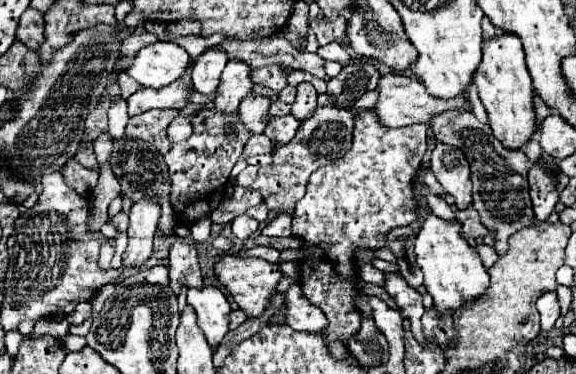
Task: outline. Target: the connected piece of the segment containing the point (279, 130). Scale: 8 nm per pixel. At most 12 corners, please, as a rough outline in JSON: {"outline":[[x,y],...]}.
{"outline":[[291,114],[269,118],[263,134],[275,148],[293,140],[299,124]]}

